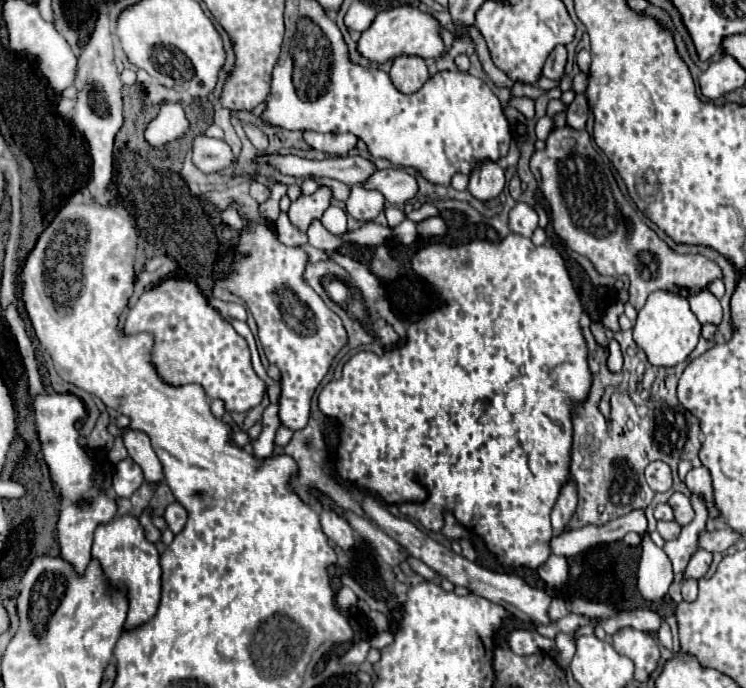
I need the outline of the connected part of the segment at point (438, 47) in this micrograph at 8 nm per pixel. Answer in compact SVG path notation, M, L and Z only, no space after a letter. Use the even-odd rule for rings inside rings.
M396 6L390 10L378 12L372 26L362 32L358 40L358 52L370 62L384 64L398 56L420 56L420 58L438 58L444 52L444 44L440 40L440 26L430 16L412 6Z

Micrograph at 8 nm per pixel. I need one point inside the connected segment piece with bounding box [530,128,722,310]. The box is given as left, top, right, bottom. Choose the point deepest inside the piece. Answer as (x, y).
(589, 213)

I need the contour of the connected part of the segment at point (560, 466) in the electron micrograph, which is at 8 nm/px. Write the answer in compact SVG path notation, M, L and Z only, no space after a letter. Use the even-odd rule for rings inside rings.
M510 234L502 242L492 244L484 240L474 240L464 246L444 246L444 244L430 244L422 248L414 260L412 268L426 278L434 290L446 300L446 308L436 310L428 316L424 316L420 322L410 324L408 328L408 340L404 346L398 346L394 350L388 350L384 356L376 356L372 352L358 352L354 354L342 370L340 380L328 382L320 396L318 406L326 416L332 416L340 420L342 434L340 434L340 448L338 448L338 474L340 478L358 488L364 488L370 494L380 496L386 504L400 504L402 514L416 518L424 528L432 532L440 532L444 526L442 510L448 508L456 516L456 520L466 526L468 530L474 530L478 526L478 536L484 538L488 550L504 564L504 566L526 566L526 568L538 568L548 556L550 556L550 538L552 538L552 524L550 524L550 512L554 508L554 502L558 498L558 492L568 476L570 470L570 446L572 446L572 418L570 418L570 406L582 398L586 398L590 388L590 372L586 362L586 342L580 330L580 316L582 316L582 304L580 298L574 292L572 280L568 276L564 258L560 252L552 246L534 246L530 238ZM412 484L422 490L420 494L412 496Z

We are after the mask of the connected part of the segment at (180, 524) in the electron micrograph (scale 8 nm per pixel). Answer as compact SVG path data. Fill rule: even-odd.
M174 502L174 504L170 504L170 506L166 508L164 518L166 518L166 522L168 522L168 528L170 528L174 534L178 534L178 532L184 528L184 524L186 524L186 510L184 510L178 502Z

